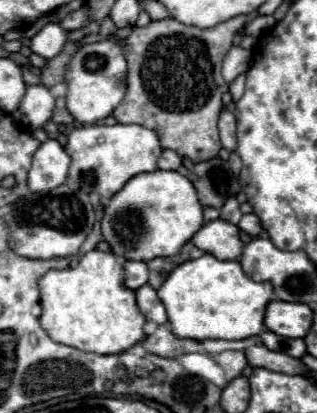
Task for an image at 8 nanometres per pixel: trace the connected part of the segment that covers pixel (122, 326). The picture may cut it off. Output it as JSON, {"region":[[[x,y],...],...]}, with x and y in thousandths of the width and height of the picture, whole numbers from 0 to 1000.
{"region":[[[290,605],[233,649],[151,654],[126,673],[126,785],[170,828],[297,852],[379,857],[461,818],[454,760],[429,736],[429,707],[391,688],[391,644],[347,610]]]}

